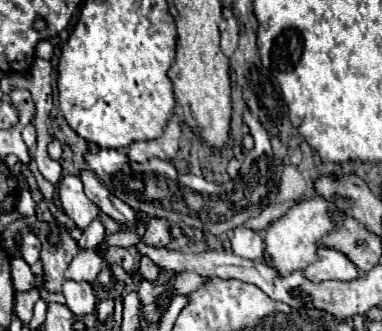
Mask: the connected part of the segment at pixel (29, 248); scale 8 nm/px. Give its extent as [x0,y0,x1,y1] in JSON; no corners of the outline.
[21,233,41,265]

